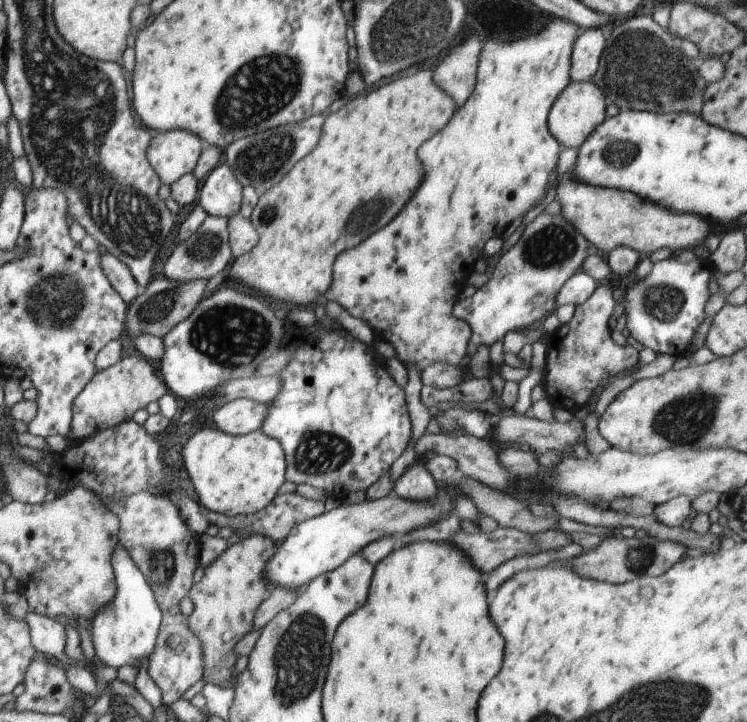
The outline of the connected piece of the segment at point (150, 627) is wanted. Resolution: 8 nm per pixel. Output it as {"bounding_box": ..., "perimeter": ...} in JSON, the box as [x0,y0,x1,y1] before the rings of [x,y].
{"bounding_box":[90,542,162,670],"perimeter":[[[120,542],[113,552],[113,566],[117,576],[117,586],[119,593],[117,600],[110,602],[108,606],[90,623],[93,627],[94,638],[94,654],[104,662],[104,665],[110,666],[116,670],[120,670],[122,666],[130,666],[140,670],[142,660],[150,660],[150,656],[154,656],[154,648],[156,648],[156,640],[160,632],[162,624],[162,610],[156,602],[153,588],[148,580],[138,570],[138,566],[134,564],[130,554],[126,552],[126,548],[120,545]]]}

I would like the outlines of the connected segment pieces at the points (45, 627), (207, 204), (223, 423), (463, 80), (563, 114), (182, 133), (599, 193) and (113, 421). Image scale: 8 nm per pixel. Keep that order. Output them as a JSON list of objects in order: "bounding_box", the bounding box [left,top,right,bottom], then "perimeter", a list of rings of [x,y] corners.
[{"bounding_box":[24,610,67,662],"perimeter":[[[30,610],[24,621],[29,624],[37,654],[62,658],[62,662],[66,660],[64,646],[66,647],[67,635],[63,620],[52,620],[48,616],[40,616]]]},{"bounding_box":[198,162,243,218],"perimeter":[[[226,162],[209,172],[199,192],[198,204],[208,215],[230,218],[238,214],[243,186]]]},{"bounding_box":[212,398,268,435],"perimeter":[[[238,398],[216,409],[212,420],[226,434],[246,435],[261,430],[266,414],[268,403]]]},{"bounding_box":[433,36,480,108],"perimeter":[[[470,36],[462,44],[454,46],[454,50],[433,70],[435,84],[450,94],[457,108],[468,100],[474,90],[480,53],[478,36]]]},{"bounding_box":[548,81,606,149],"perimeter":[[[571,81],[554,101],[548,115],[548,128],[562,149],[578,148],[605,121],[606,107],[604,93],[592,81]]]},{"bounding_box":[147,129,206,185],"perimeter":[[[176,129],[154,133],[147,148],[147,157],[162,183],[170,185],[181,176],[192,173],[206,143],[190,131]]]},{"bounding_box":[555,172,711,257],"perimeter":[[[570,172],[562,176],[557,182],[555,200],[560,202],[561,215],[571,222],[578,232],[586,238],[593,250],[610,252],[619,246],[625,246],[638,251],[642,257],[651,255],[659,248],[671,248],[674,254],[682,249],[694,249],[704,243],[708,229],[711,228],[708,220],[693,215],[692,213],[677,213],[666,208],[660,208],[656,204],[650,204],[630,191],[618,190],[615,188],[604,188],[594,185],[587,185],[582,181],[575,181]]]},{"bounding_box":[70,354,169,442],"perimeter":[[[136,354],[121,359],[108,370],[95,374],[80,395],[74,399],[70,424],[71,440],[80,442],[94,433],[122,425],[133,419],[138,410],[146,409],[151,402],[160,401],[166,392],[169,392],[169,389],[155,364],[147,359],[138,358]]]}]

